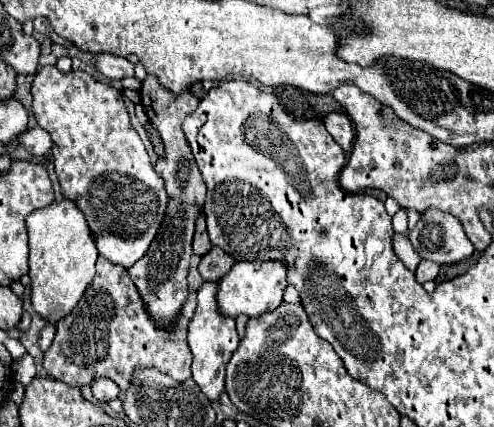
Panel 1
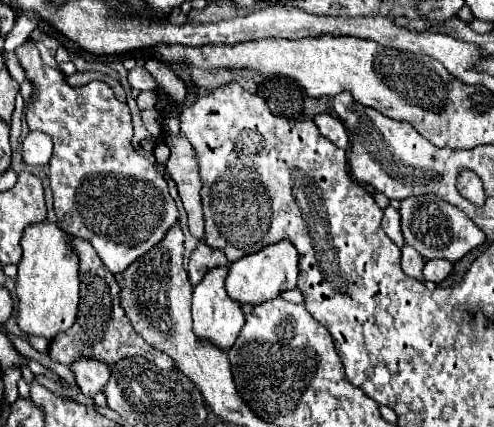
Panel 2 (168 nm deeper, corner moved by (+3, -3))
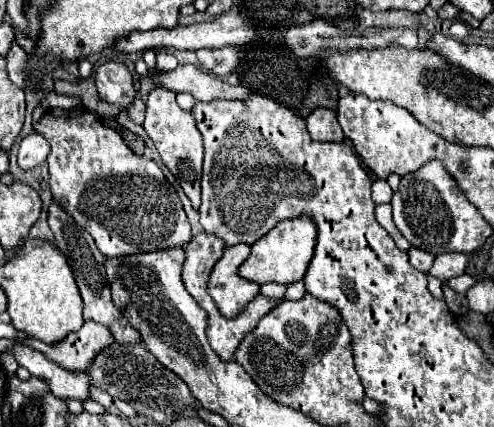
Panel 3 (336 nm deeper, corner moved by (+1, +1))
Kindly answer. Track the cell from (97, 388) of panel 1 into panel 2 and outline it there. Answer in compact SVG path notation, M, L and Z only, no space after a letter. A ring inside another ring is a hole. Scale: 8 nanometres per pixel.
M78 360L72 364L70 370L74 372L82 394L88 398L102 392L102 386L106 386L106 380L110 380L110 370L106 368L106 364L96 360Z

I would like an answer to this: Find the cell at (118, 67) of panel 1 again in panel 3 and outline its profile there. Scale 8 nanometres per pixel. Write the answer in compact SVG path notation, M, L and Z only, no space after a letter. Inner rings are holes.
M180 64L172 72L160 72L152 76L162 88L170 88L172 92L190 92L196 100L208 102L216 98L224 100L248 100L252 96L250 88L238 84L230 86L228 82L218 80L216 76L200 70L194 64Z

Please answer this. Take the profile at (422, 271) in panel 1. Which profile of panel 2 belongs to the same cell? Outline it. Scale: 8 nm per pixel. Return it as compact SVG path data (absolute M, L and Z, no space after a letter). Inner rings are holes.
M428 260L424 264L424 280L430 282L442 282L452 270L452 262L448 260Z

